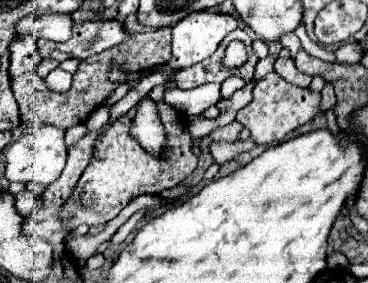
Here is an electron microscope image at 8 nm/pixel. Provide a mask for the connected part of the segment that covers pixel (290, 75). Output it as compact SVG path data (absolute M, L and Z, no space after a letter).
M277 58L275 72L279 72L279 76L283 76L291 84L297 84L297 86L303 86L303 88L311 84L311 76L303 74L301 70L297 70L293 58Z

